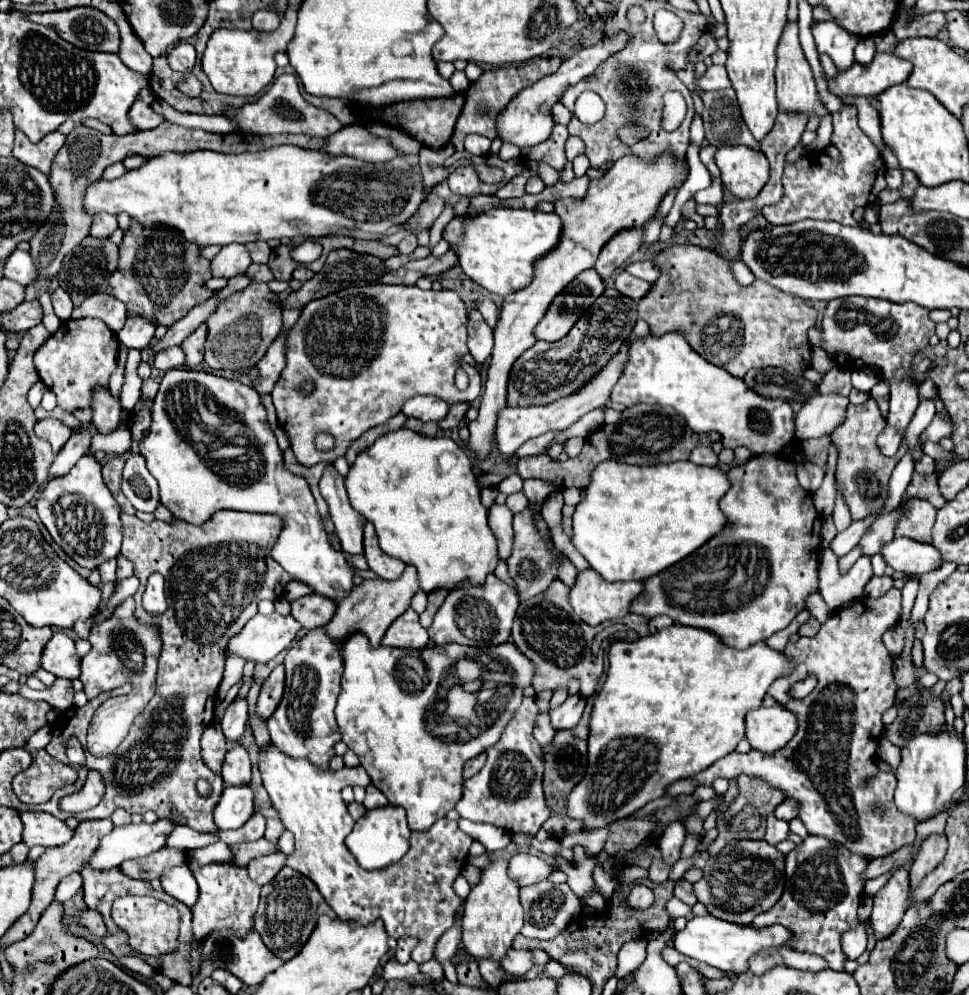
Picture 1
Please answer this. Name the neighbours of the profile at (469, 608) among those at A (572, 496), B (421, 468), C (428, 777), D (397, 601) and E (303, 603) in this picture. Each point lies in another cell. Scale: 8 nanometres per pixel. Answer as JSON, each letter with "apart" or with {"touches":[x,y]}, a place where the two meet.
{"A":"apart","B":{"touches":[472,585]},"C":{"touches":[469,646]},"D":"apart","E":"apart"}

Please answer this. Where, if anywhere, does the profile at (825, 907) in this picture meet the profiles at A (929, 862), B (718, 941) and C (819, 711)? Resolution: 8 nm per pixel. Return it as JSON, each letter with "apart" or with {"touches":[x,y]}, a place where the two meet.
{"A":"apart","B":{"touches":[775,924]},"C":{"touches":[841,845]}}

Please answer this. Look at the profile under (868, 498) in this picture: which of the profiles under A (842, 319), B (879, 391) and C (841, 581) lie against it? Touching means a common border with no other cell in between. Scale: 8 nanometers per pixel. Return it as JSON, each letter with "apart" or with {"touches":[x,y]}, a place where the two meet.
{"A":{"touches":[877,446]},"B":{"touches":[878,407]},"C":"apart"}

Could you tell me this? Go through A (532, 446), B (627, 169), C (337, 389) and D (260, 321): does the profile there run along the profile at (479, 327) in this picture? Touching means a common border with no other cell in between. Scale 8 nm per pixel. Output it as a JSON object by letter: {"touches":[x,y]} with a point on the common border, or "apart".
{"A":"apart","B":{"touches":[492,346]},"C":{"touches":[466,333]},"D":"apart"}

